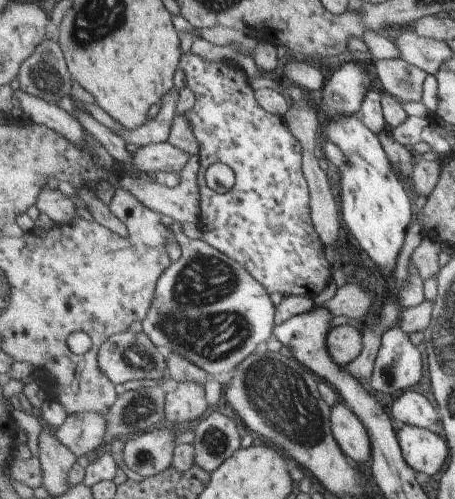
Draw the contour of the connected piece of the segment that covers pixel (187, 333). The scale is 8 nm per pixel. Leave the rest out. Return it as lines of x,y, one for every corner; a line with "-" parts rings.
175,229
175,235
183,247
183,255
159,279
154,305
143,323
145,333
167,354
179,353
207,373
231,373
255,353
261,343
269,341
271,335
274,335
276,306
269,297
267,287
263,287
263,283
259,283
247,267
215,249
211,243
187,237
184,230

